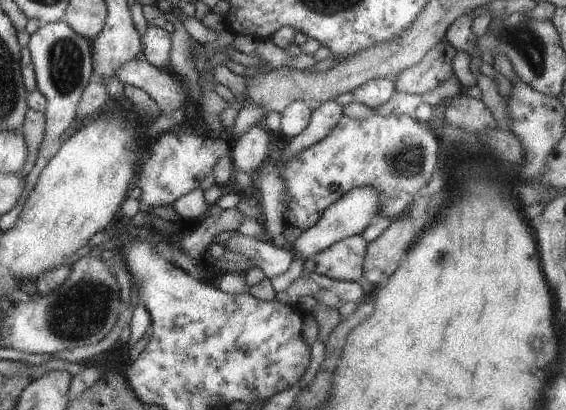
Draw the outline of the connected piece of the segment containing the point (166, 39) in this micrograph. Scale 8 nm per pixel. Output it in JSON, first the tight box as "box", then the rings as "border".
{"box":[141,26,171,68],"border":[[[146,26],[144,36],[141,36],[141,52],[145,60],[155,66],[163,68],[169,65],[171,50],[170,34],[162,28]]]}

